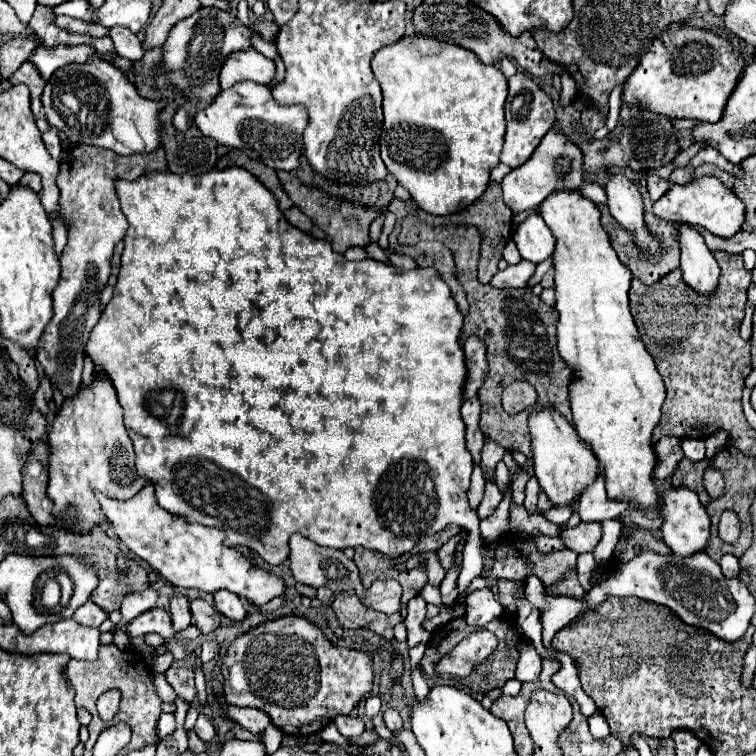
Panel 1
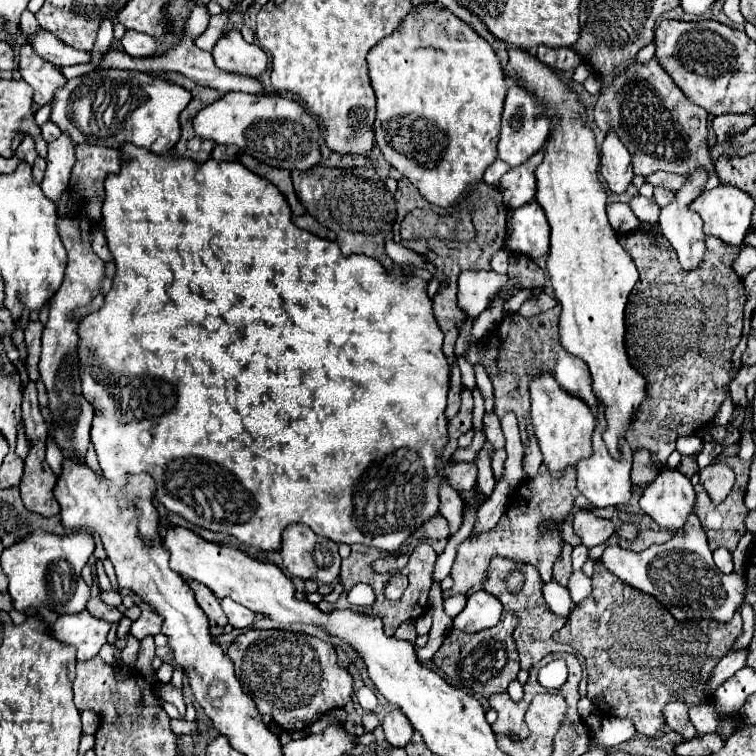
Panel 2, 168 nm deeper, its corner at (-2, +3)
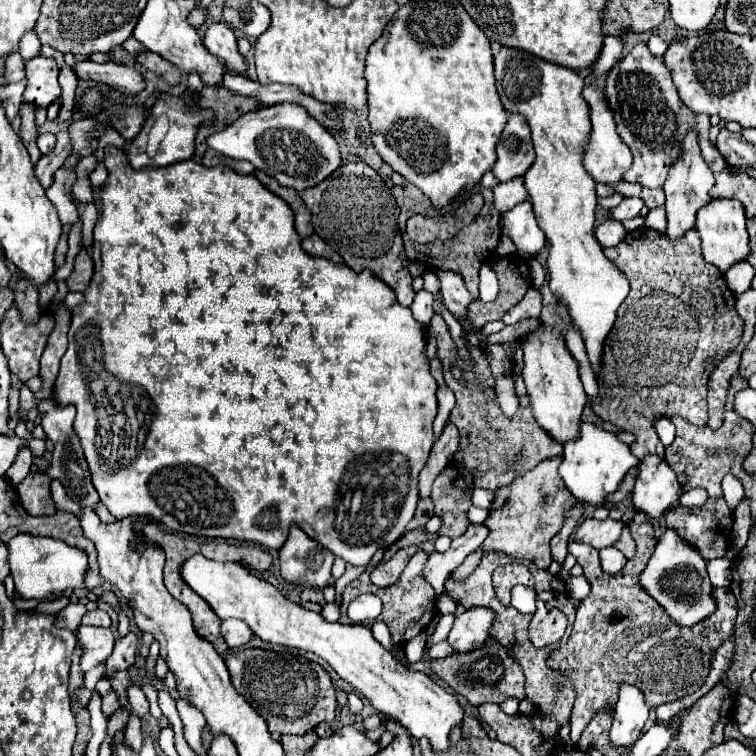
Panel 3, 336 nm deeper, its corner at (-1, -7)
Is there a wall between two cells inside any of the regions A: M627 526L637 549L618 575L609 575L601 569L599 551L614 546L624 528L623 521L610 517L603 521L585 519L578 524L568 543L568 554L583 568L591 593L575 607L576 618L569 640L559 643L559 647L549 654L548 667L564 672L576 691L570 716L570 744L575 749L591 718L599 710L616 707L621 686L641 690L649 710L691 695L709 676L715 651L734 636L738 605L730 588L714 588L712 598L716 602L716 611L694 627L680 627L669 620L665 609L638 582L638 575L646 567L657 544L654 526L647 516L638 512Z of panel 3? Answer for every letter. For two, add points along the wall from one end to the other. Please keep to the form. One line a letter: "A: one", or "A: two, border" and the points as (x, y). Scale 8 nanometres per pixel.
A: two, border (572, 540), (589, 544), (598, 552)

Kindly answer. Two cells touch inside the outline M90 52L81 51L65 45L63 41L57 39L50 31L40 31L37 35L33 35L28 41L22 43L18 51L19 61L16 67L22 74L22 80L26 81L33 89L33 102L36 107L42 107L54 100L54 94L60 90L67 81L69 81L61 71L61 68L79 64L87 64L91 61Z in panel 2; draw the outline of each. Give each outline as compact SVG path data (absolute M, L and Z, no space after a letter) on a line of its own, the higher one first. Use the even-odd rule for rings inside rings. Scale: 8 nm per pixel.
M40 31L37 35L29 38L28 42L34 48L34 52L49 61L58 68L87 64L91 61L90 52L81 51L65 45L50 31Z
M24 41L18 51L19 61L16 67L33 89L33 102L36 107L42 107L54 100L54 94L69 81L56 65L51 65L43 57L34 52L30 42Z

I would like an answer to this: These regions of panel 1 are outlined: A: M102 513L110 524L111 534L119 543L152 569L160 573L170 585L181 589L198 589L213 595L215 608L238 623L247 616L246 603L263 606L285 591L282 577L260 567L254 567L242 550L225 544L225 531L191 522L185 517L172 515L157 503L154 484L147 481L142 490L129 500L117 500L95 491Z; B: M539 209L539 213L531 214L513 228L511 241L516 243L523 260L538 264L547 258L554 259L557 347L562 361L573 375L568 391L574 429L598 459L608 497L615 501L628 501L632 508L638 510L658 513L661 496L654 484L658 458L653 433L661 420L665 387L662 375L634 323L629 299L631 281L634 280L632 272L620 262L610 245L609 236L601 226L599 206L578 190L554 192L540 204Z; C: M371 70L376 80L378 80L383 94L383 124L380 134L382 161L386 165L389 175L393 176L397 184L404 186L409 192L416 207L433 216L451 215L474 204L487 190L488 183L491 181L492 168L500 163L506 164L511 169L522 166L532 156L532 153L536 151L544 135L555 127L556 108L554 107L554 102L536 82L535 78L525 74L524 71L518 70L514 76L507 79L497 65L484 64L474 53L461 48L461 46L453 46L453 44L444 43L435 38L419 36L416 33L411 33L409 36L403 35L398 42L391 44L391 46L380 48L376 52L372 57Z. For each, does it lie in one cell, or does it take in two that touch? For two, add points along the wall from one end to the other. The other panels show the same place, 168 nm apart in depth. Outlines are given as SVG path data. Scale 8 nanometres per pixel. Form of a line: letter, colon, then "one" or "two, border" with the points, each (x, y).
A: two, border (212, 594), (216, 590), (227, 589), (240, 596), (246, 602)
B: two, border (539, 213), (555, 238), (553, 256)
C: two, border (507, 79), (508, 90), (504, 103), (504, 123), (506, 127), (499, 155), (501, 162)

